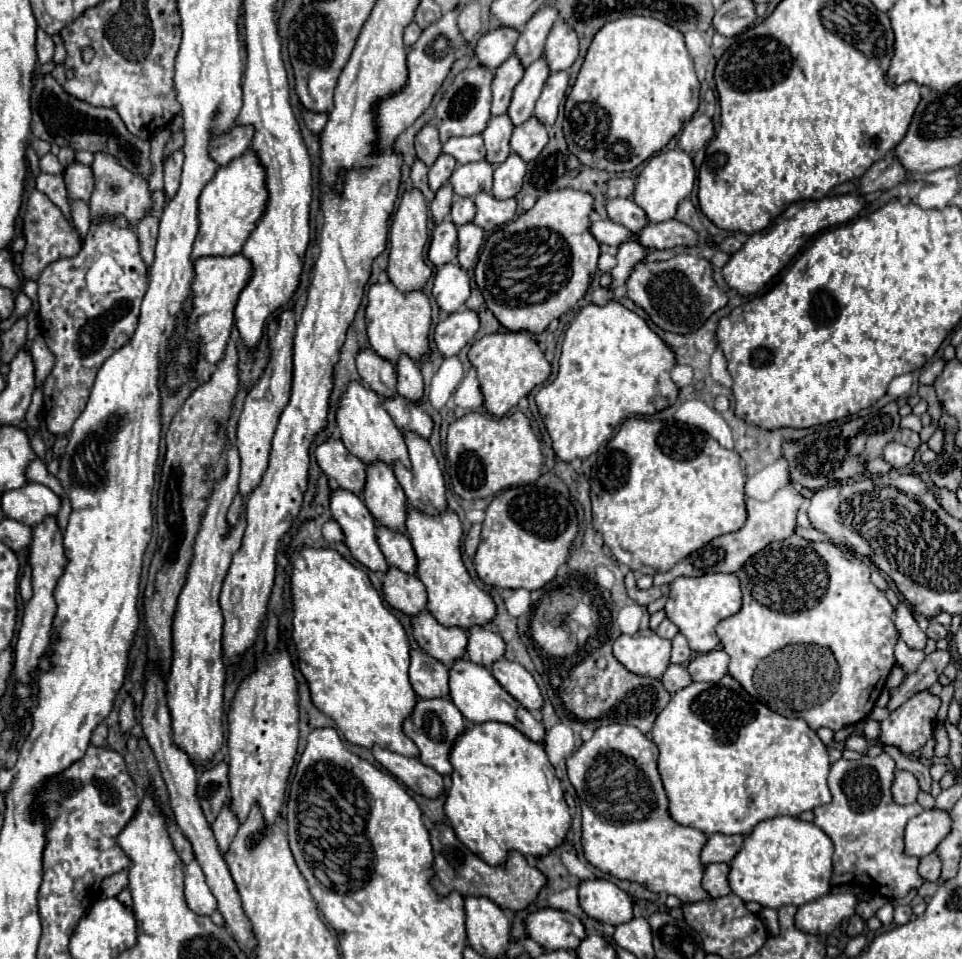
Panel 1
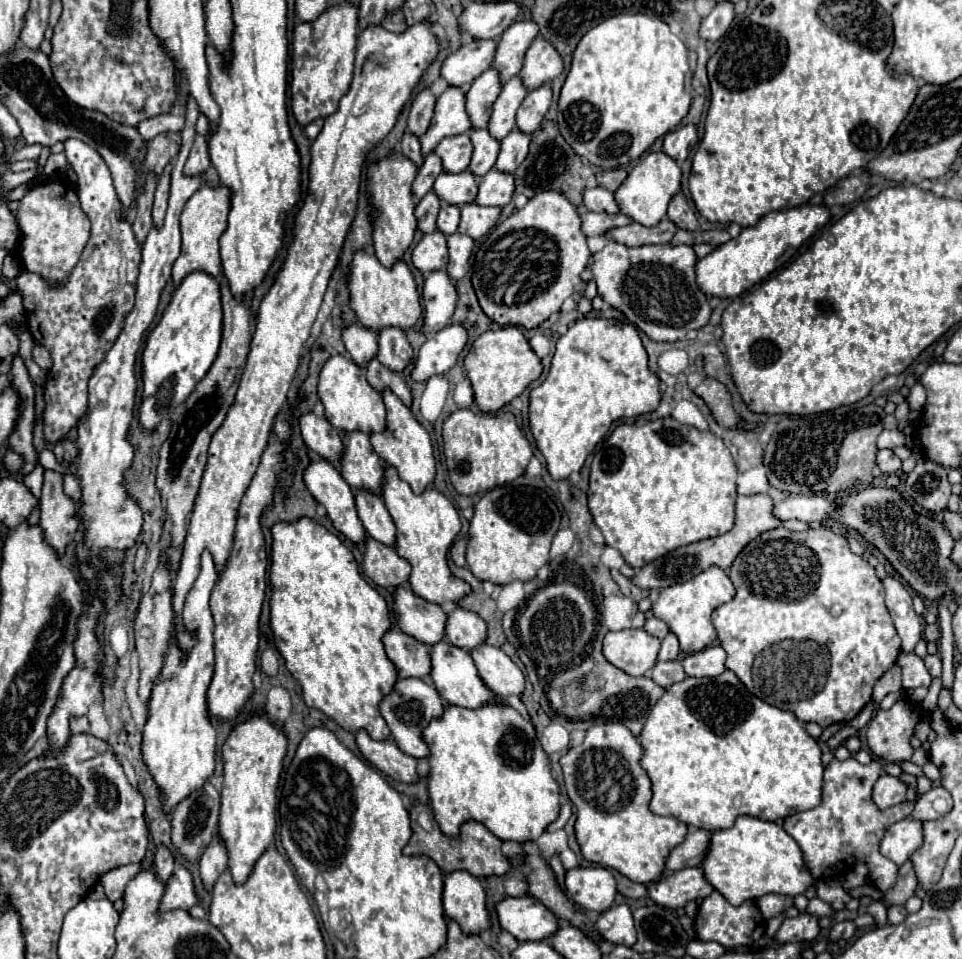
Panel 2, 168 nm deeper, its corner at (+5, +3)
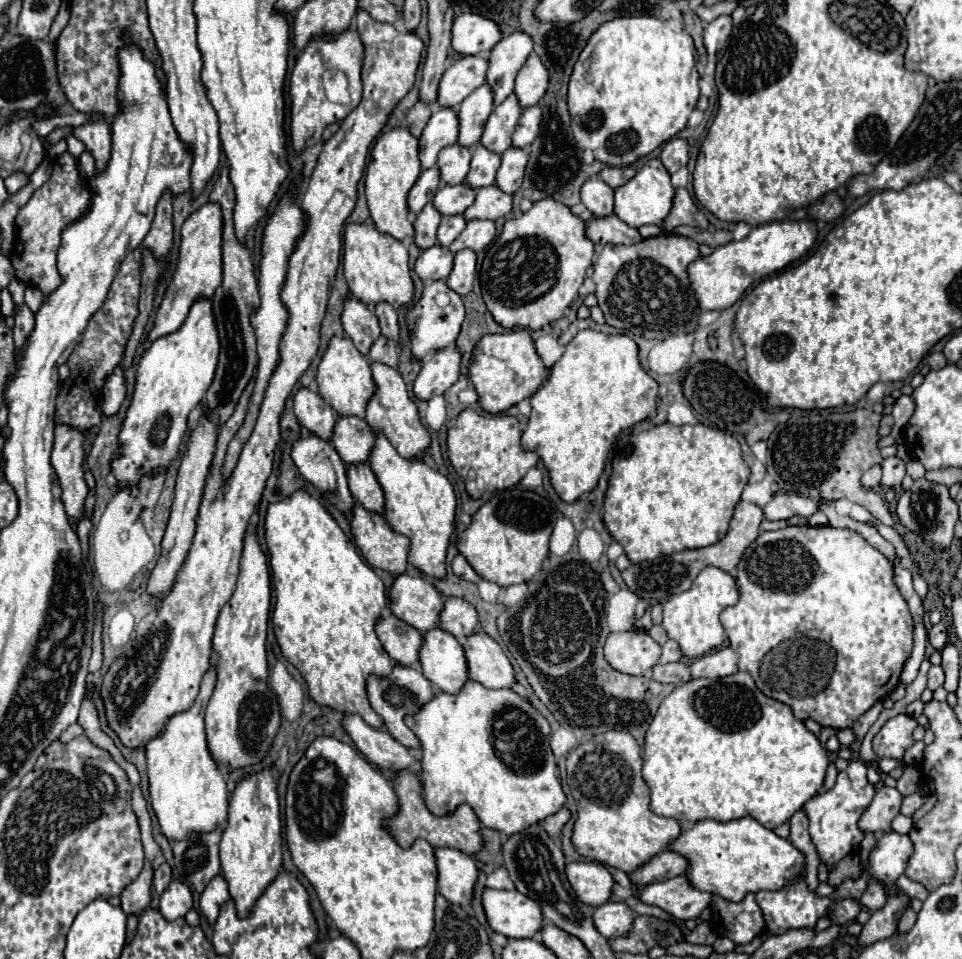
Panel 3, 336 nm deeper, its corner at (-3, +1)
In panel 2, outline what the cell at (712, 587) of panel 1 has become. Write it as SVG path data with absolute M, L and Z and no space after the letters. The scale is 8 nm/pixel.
M709 567L685 583L663 589L657 601L653 603L651 611L657 619L669 625L671 633L677 635L679 647L683 653L695 653L695 651L705 649L707 645L711 645L717 639L717 631L711 623L711 613L715 607L731 601L733 595L735 595L735 587L731 579L727 577L727 573L719 567Z

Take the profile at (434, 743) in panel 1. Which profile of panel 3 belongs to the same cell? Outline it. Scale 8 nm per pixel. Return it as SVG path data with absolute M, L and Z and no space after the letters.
M419 664L411 665L411 667L399 667L395 665L391 675L385 679L377 679L375 675L371 675L367 679L367 693L369 693L369 701L371 707L383 717L387 731L405 747L409 749L419 749L421 741L415 737L415 733L405 725L405 717L407 715L415 715L425 703L429 703L435 697L435 691L431 687L431 683L425 679Z

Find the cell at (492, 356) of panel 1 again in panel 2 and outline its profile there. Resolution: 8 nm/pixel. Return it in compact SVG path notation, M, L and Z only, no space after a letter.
M501 327L497 331L483 333L471 345L465 357L465 371L467 371L467 379L471 381L477 407L483 413L495 413L503 405L519 397L531 381L539 379L543 365L539 357L533 353L533 349L529 347L529 341L525 339L519 327Z

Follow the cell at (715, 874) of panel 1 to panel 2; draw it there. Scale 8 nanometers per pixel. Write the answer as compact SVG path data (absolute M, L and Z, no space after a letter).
M689 867L681 871L667 873L659 881L653 881L647 889L647 895L653 903L669 909L685 907L689 901L705 899L713 887L705 881L699 867Z

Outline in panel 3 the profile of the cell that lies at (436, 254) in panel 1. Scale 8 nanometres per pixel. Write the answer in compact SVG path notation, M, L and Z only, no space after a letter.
M433 245L429 249L423 249L419 259L415 261L415 273L423 281L447 279L451 269L453 269L453 253L441 245Z

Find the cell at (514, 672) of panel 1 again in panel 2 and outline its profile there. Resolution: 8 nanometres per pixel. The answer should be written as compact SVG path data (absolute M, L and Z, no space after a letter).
M481 643L469 653L475 661L481 681L499 697L521 695L525 687L525 677L521 669L497 647Z

